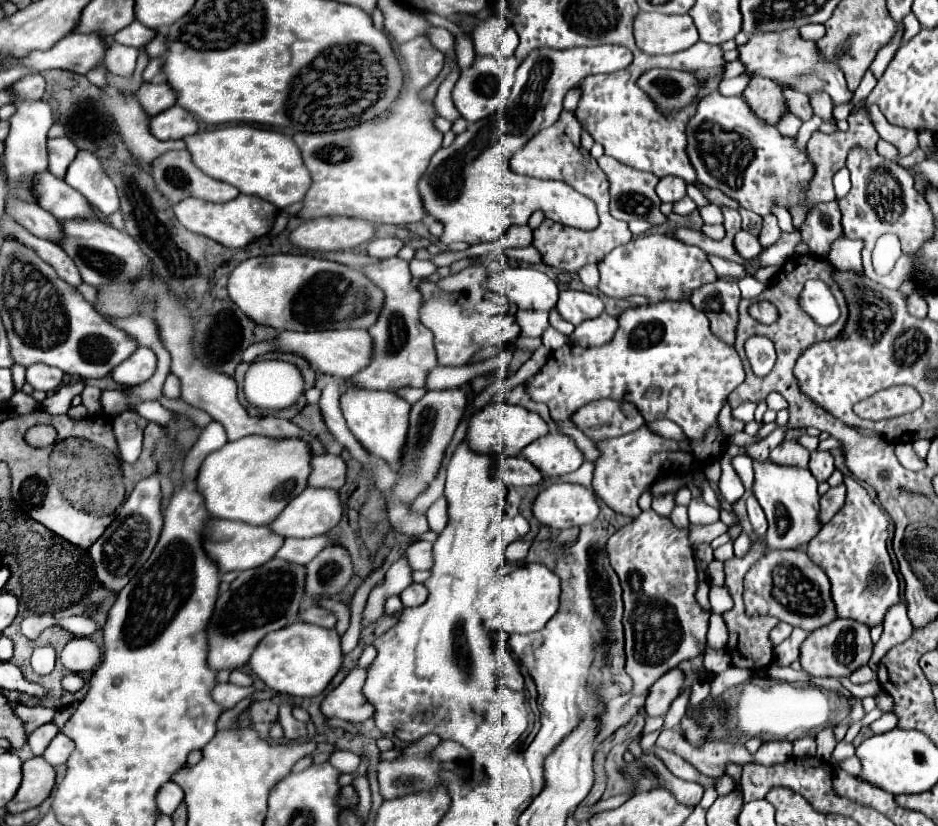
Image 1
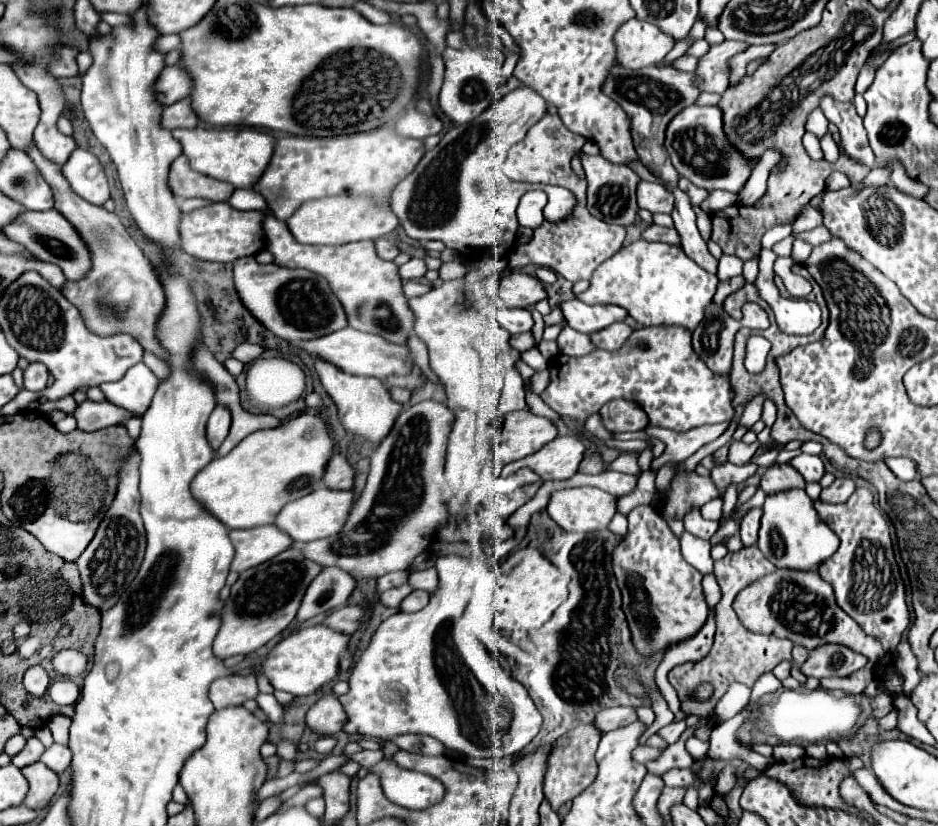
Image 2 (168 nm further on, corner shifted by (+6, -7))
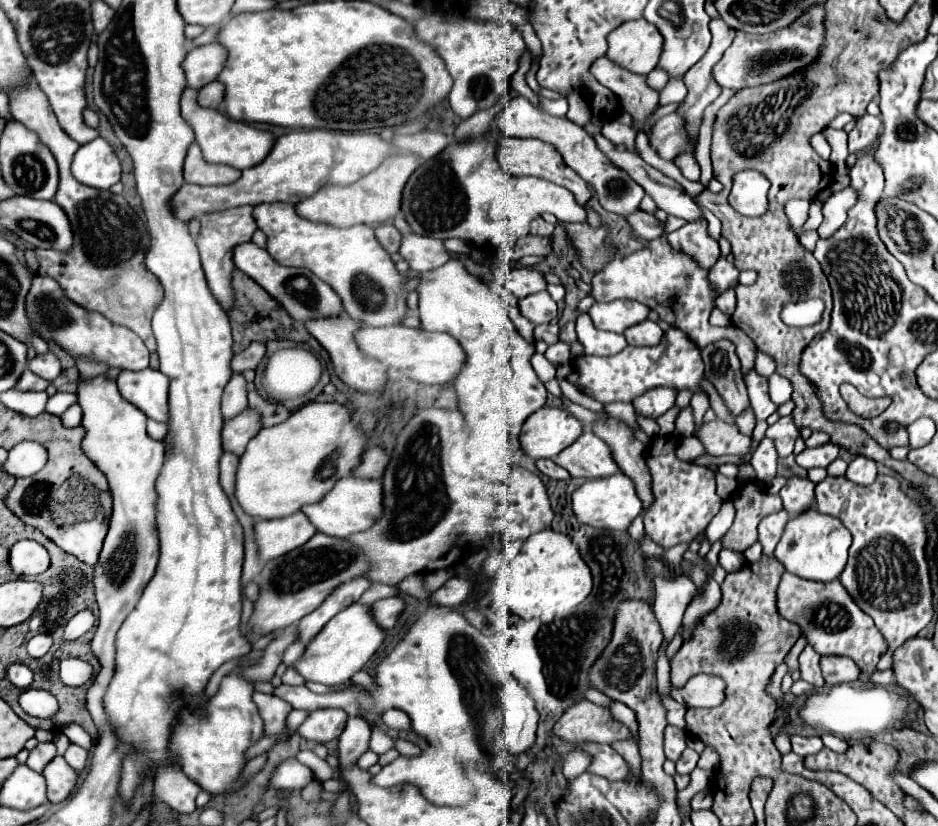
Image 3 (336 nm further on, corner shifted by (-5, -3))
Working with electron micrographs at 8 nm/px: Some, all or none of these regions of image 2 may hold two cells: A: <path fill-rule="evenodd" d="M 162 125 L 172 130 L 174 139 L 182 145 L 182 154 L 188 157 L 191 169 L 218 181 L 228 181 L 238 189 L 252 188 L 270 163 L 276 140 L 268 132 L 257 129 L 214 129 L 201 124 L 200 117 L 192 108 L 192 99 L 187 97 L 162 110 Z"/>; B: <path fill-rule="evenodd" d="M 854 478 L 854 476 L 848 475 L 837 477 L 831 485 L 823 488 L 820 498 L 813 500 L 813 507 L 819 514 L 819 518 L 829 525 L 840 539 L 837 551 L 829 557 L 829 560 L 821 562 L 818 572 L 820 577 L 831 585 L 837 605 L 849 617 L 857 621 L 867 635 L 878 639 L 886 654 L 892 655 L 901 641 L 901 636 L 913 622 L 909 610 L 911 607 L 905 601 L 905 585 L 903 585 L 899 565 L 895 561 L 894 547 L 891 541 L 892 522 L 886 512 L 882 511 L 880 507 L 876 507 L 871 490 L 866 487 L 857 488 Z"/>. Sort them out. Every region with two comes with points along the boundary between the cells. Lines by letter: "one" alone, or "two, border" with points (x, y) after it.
A: two, border (201, 124), (190, 128), (177, 127), (171, 129)
B: two, border (858, 488), (840, 503), (819, 500)

